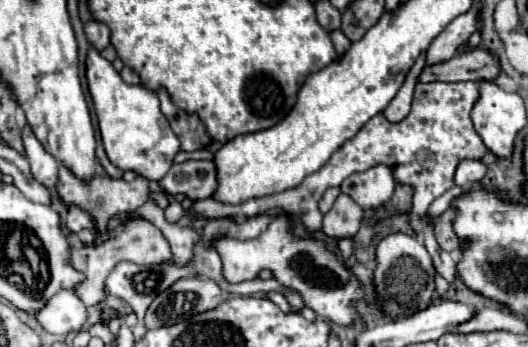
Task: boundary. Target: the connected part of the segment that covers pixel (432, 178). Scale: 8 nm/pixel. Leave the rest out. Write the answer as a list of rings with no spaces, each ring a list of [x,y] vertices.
[[[461,81],[461,83],[417,83],[415,85],[415,97],[413,97],[413,109],[411,113],[399,121],[391,123],[385,119],[383,113],[377,113],[371,117],[355,137],[347,139],[335,153],[333,157],[313,175],[305,177],[297,187],[287,189],[277,195],[267,195],[259,199],[245,201],[241,205],[225,205],[215,199],[201,199],[191,205],[191,209],[185,211],[185,217],[189,219],[221,219],[221,217],[255,217],[257,213],[267,213],[273,209],[281,209],[285,213],[297,215],[307,229],[307,233],[315,233],[321,229],[321,211],[319,211],[319,199],[329,187],[339,187],[345,177],[349,177],[355,171],[367,171],[375,165],[389,163],[393,171],[395,183],[409,183],[413,187],[413,209],[409,213],[411,227],[417,231],[417,235],[423,237],[423,243],[427,251],[433,257],[433,265],[437,273],[447,281],[455,281],[455,261],[453,257],[439,249],[431,221],[423,221],[421,217],[425,215],[427,207],[443,195],[447,189],[455,185],[453,175],[455,169],[461,161],[465,159],[483,159],[487,153],[487,147],[483,139],[477,135],[473,121],[471,121],[471,109],[475,101],[479,99],[479,87],[475,81]]]

